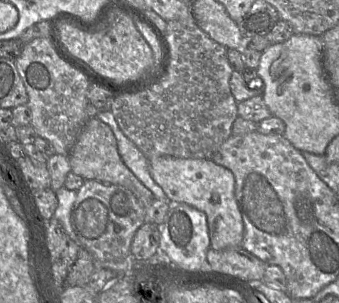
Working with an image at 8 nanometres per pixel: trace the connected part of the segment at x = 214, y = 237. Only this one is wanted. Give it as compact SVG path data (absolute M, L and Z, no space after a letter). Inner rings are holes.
M171 156L150 159L149 166L152 178L171 201L188 204L206 214L212 249L220 251L241 246L244 223L235 198L235 177L229 169L212 159Z

